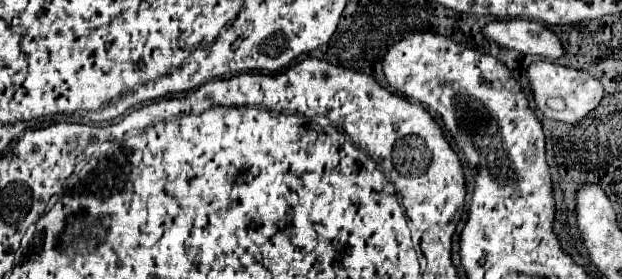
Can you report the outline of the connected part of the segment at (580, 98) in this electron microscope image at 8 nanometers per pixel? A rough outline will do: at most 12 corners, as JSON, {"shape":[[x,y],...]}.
{"shape":[[549,61],[525,75],[547,119],[577,123],[603,97],[589,73]]}

